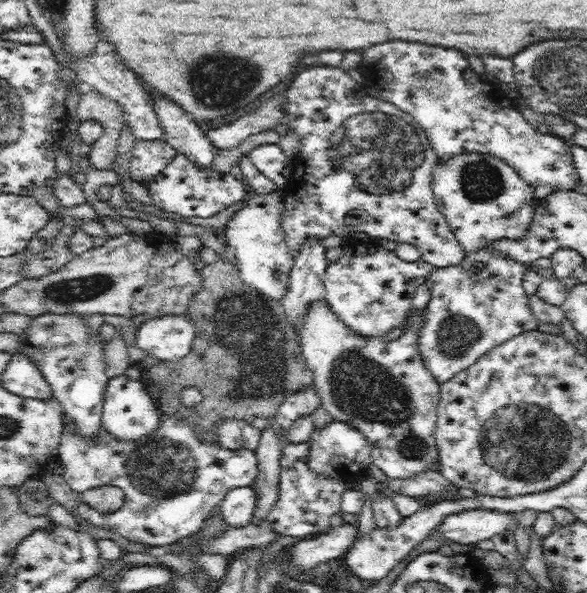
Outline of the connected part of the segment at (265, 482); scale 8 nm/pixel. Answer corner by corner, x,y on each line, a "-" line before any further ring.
272,425
261,430
260,441
255,449
257,473
253,490
257,495
253,524
264,524
264,519
272,511
274,503
278,501
278,485
280,485
280,458
282,457
283,443
278,440

